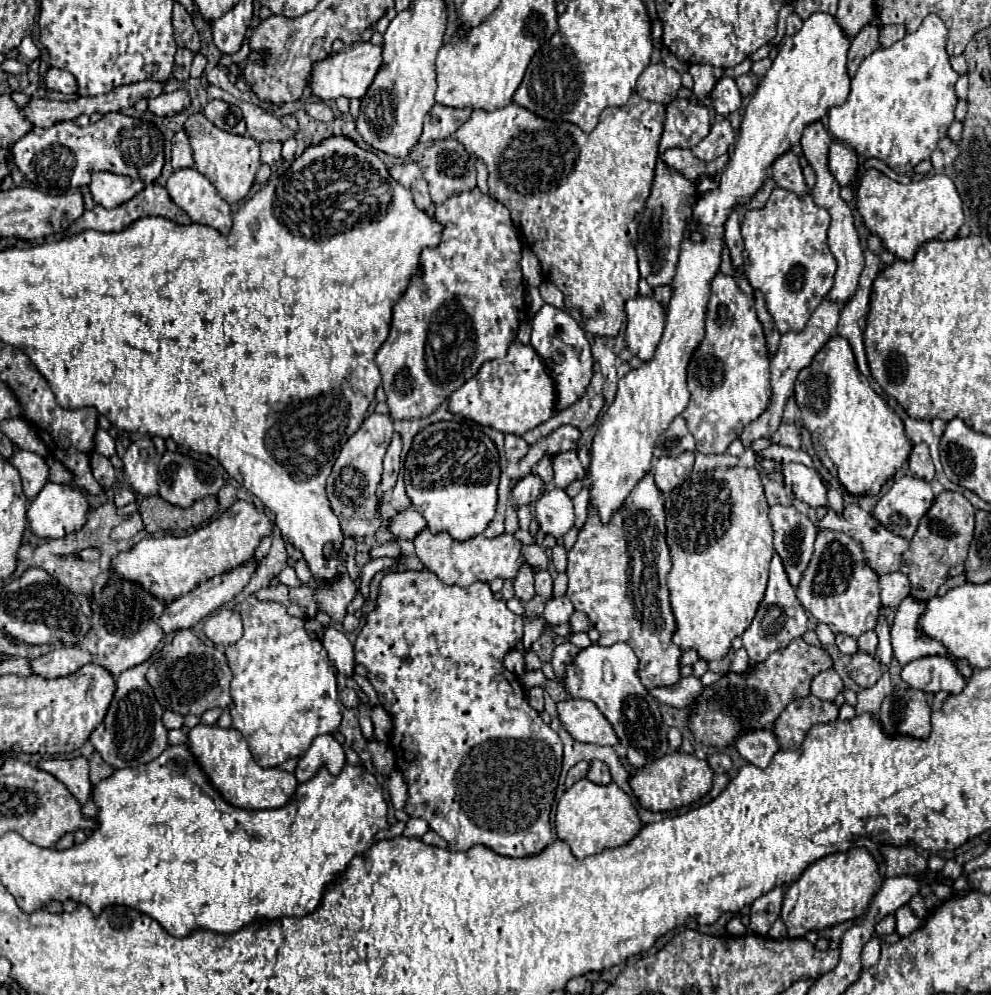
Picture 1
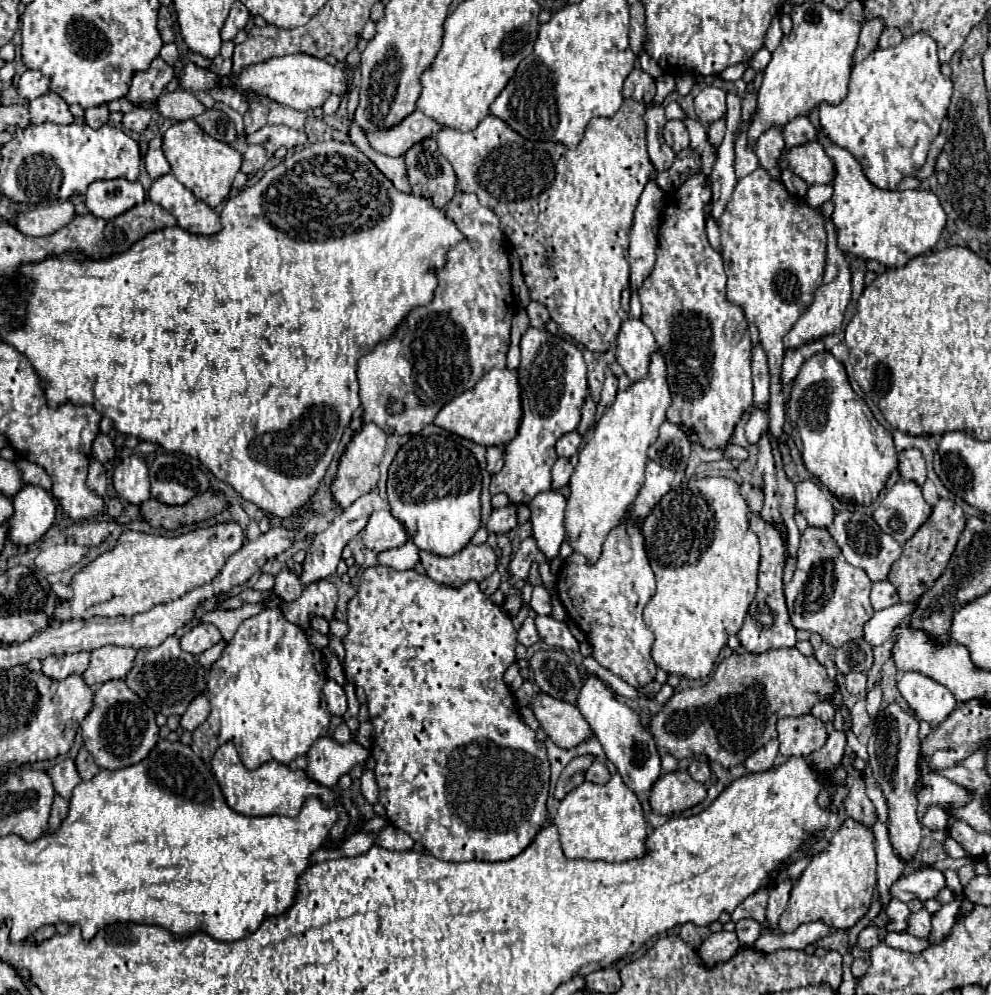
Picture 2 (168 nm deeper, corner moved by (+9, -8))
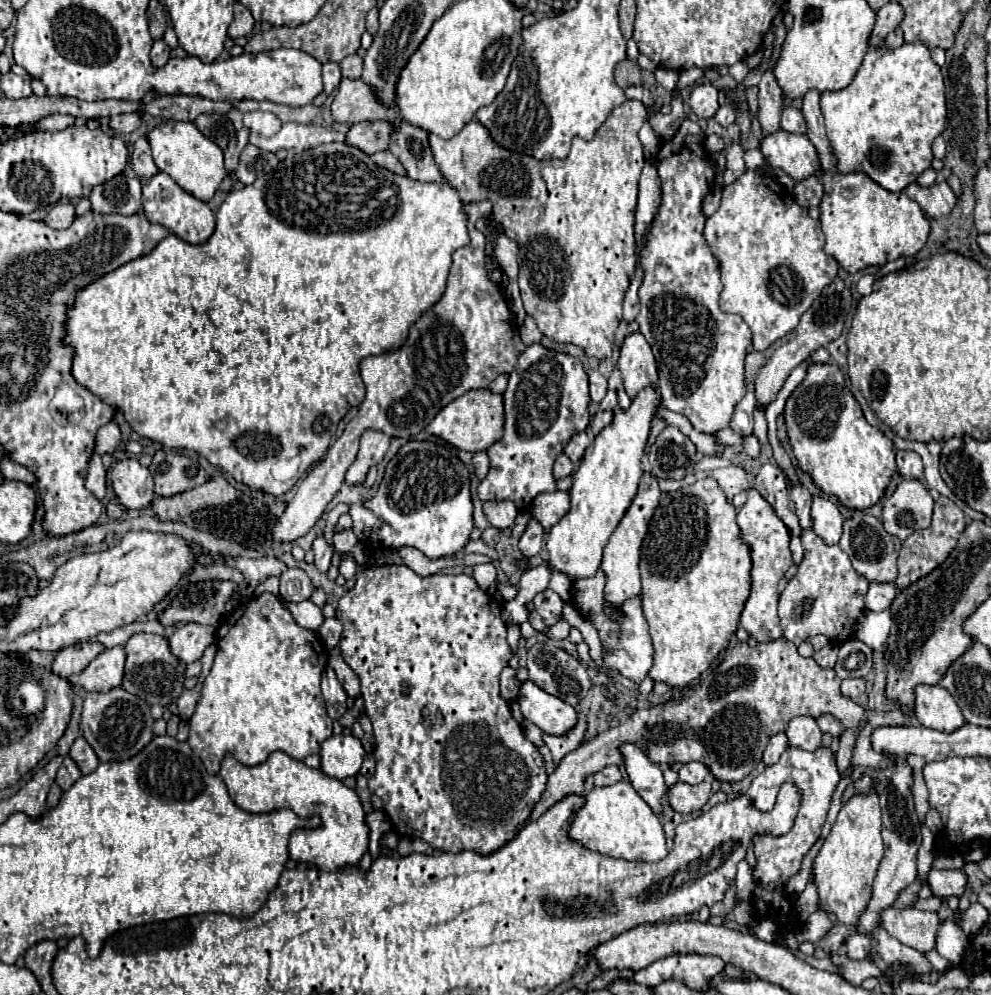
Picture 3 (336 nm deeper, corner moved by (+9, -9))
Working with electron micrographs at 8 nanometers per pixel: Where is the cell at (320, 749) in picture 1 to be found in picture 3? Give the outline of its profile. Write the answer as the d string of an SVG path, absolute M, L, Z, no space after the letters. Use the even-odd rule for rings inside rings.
M332 736L322 744L320 770L332 778L344 780L348 776L356 776L362 766L362 754L366 756L362 742L356 736Z

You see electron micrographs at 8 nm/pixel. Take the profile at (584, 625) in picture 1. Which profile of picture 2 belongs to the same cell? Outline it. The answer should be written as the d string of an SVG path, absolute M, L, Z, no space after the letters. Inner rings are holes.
M536 617L536 629L542 637L542 641L546 641L552 647L560 647L564 651L578 651L578 641L574 639L574 635L570 633L568 625L562 621L556 621L552 617Z

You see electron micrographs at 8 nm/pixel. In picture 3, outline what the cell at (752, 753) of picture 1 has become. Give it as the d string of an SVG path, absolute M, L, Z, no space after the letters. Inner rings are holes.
M784 732L774 734L774 736L770 738L766 750L764 750L764 764L766 764L766 766L776 764L778 758L780 758L780 754L782 754L786 748L788 748L788 738L786 738L786 734L784 734Z

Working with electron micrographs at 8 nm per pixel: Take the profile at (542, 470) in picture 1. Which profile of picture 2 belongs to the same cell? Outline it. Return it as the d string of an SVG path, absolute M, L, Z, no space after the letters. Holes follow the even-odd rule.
M528 327L520 341L522 361L518 367L520 389L522 389L522 425L518 437L510 441L506 449L506 461L500 473L492 475L490 493L506 493L512 503L528 505L538 493L550 491L550 469L558 459L554 443L578 427L580 409L588 393L586 363L582 351L546 329Z

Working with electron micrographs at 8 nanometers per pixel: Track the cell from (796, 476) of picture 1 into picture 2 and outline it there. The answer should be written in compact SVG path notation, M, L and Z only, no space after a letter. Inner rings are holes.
M812 481L796 483L796 511L800 511L808 525L826 527L834 519L834 507L824 495L824 491Z

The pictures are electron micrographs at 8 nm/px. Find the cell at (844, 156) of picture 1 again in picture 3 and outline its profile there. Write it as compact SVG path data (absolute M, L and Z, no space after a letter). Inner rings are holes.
M784 130L762 136L760 152L770 166L782 168L796 182L820 170L818 152L806 134L790 134Z

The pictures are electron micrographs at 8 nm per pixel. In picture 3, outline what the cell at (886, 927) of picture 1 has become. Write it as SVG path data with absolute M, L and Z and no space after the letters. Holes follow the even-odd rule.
M854 932L850 938L846 938L846 954L850 960L864 960L868 956L868 952L872 950L872 942L866 934L858 934Z

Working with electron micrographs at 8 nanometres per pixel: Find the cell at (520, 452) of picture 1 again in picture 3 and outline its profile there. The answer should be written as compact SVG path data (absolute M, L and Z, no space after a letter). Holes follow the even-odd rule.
M476 452L472 456L472 464L474 464L474 474L478 476L478 480L482 480L488 474L488 468L490 468L488 454L486 452Z

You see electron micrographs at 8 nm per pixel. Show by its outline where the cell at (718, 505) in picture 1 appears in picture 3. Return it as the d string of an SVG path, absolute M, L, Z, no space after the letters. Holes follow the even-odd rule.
M704 478L682 490L662 494L650 520L640 556L642 574L642 612L650 626L654 664L650 678L670 688L682 688L698 678L722 650L738 628L742 606L750 594L750 550L738 538L736 508L726 500L714 478Z

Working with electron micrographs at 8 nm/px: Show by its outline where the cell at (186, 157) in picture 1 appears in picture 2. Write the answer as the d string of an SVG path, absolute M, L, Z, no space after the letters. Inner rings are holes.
M154 137L150 141L150 147L148 147L144 161L146 161L146 171L152 179L158 179L158 177L170 173L170 163L162 151L162 139L160 137Z

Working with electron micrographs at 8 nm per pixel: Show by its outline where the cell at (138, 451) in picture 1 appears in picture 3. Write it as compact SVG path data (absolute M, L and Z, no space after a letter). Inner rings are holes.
M136 458L116 462L112 468L112 488L120 504L128 510L148 508L154 498L154 482L150 470L142 468Z

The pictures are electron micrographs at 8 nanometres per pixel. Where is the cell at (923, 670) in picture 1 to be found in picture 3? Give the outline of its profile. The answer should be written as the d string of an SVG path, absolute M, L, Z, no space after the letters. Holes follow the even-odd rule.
M918 686L914 714L922 726L942 732L954 732L966 722L958 704L942 686Z

